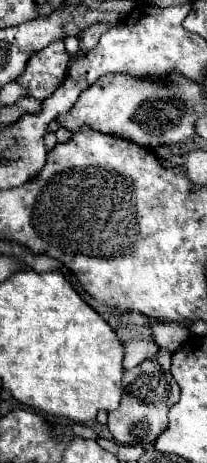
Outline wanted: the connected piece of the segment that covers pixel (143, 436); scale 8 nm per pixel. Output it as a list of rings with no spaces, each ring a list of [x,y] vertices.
[[[145,360],[123,374],[123,398],[115,412],[109,412],[109,430],[119,444],[153,444],[167,428],[167,412],[179,400],[179,384],[157,362]]]

